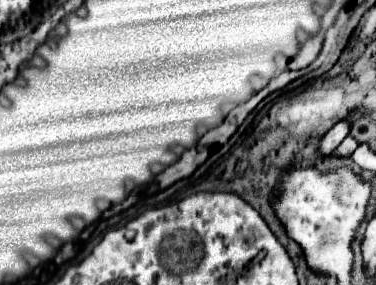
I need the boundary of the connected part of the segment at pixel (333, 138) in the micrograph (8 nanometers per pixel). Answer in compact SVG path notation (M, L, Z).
M338 122L336 126L332 126L322 138L320 138L320 144L318 144L318 154L320 156L328 156L346 136L348 136L348 122Z

